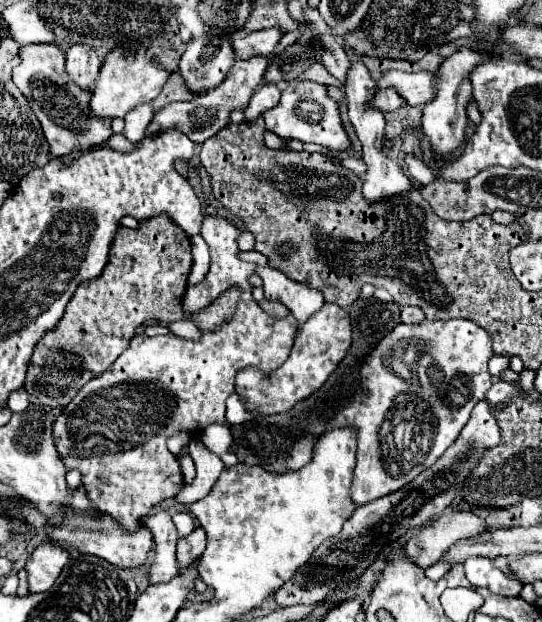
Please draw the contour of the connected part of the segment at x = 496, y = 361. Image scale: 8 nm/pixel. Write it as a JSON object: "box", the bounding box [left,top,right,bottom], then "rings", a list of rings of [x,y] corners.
{"box":[488,356,510,380],"rings":[[[492,356],[490,358],[490,364],[488,364],[488,370],[490,370],[490,374],[496,378],[496,380],[500,380],[500,374],[502,372],[506,372],[510,368],[510,358],[508,356]]]}

